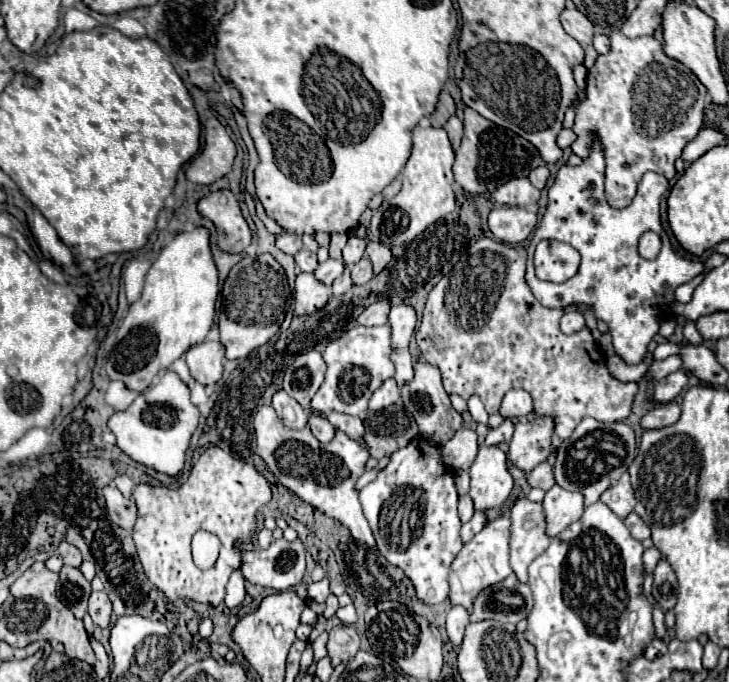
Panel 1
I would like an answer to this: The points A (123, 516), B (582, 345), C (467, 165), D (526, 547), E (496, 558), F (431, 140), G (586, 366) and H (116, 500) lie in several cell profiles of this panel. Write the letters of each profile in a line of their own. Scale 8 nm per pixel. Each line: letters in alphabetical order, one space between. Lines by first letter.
A H
B G
C
D
E
F

